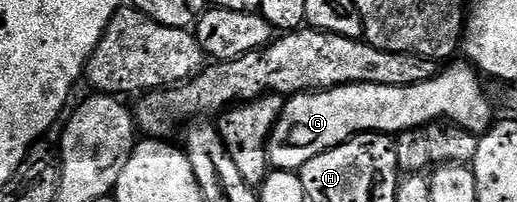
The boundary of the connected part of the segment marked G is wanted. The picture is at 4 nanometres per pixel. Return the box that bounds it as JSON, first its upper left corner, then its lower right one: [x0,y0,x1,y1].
[267,60,497,172]

